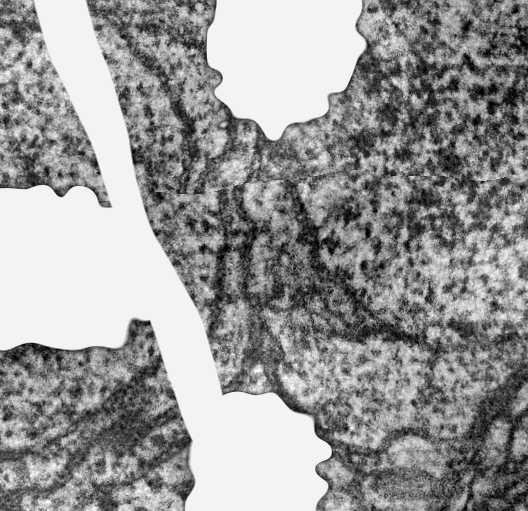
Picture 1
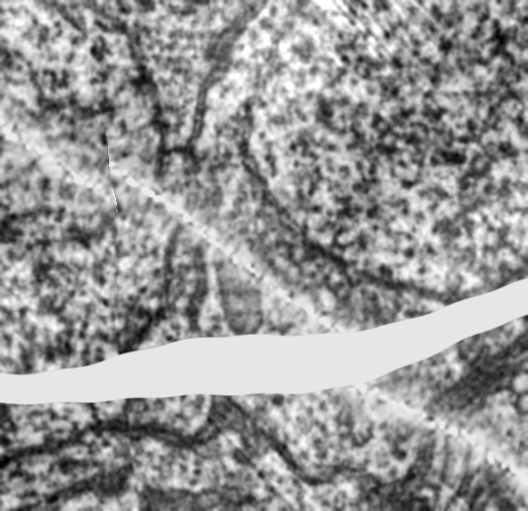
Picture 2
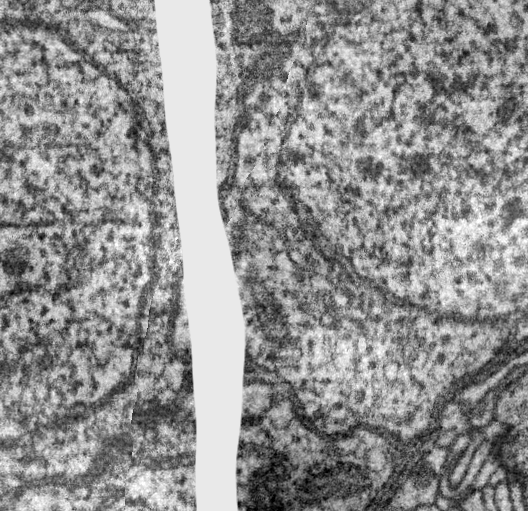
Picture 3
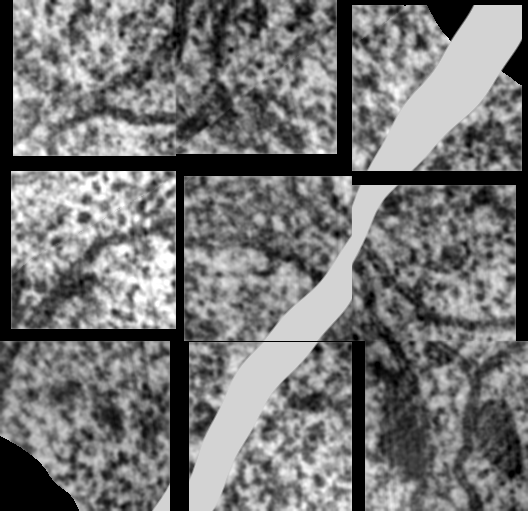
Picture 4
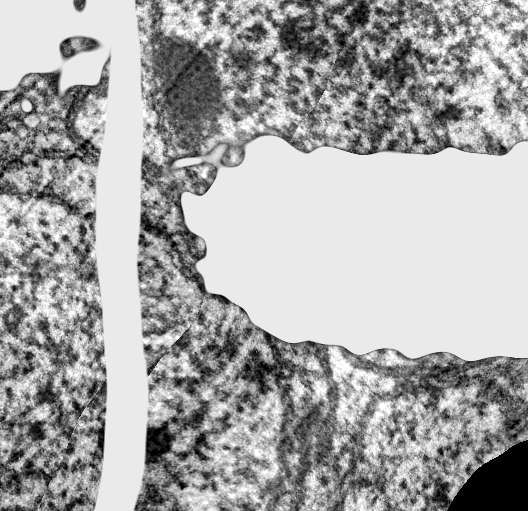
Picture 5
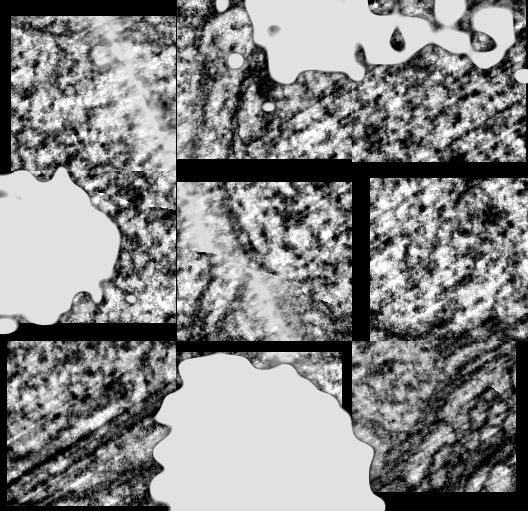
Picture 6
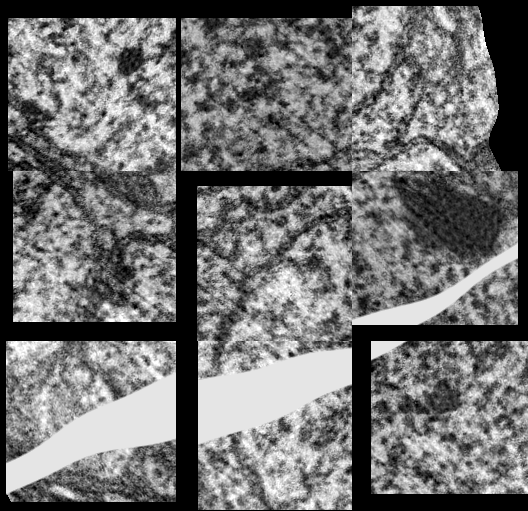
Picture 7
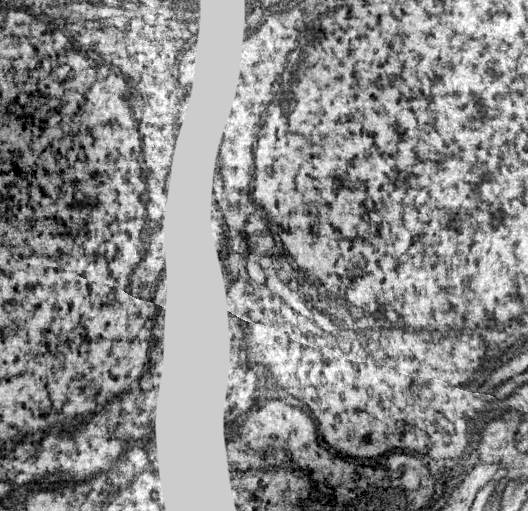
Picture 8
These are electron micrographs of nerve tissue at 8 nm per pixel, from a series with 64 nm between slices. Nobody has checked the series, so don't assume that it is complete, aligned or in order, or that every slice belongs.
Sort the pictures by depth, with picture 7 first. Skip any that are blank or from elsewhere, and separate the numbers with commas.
7, 5, 1, 4, 6, 8, 3, 2

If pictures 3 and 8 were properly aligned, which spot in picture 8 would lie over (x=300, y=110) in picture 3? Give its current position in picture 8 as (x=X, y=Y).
(x=271, y=122)

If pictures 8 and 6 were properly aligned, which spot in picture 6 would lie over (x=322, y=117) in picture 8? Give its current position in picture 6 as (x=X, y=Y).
(x=305, y=96)

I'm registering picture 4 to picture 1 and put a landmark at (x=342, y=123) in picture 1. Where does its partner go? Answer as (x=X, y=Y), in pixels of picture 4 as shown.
(x=336, y=400)

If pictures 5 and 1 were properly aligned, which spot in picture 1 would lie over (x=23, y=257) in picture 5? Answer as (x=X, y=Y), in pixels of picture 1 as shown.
(x=61, y=116)

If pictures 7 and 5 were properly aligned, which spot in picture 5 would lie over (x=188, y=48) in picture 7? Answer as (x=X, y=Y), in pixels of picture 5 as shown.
(x=73, y=411)

